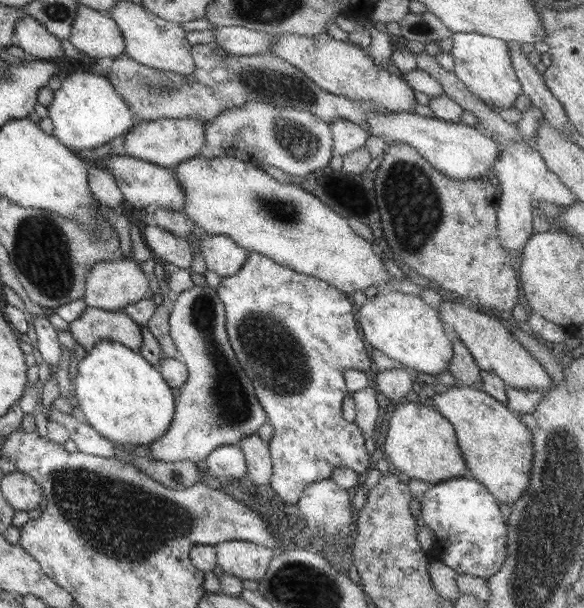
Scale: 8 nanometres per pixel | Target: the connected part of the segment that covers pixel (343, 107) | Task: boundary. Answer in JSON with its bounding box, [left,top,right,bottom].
[105,41,390,134]

